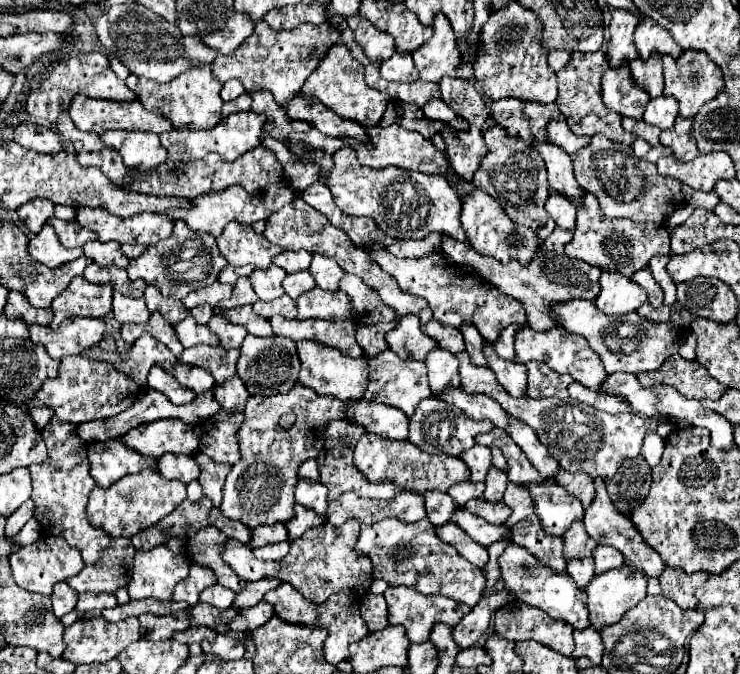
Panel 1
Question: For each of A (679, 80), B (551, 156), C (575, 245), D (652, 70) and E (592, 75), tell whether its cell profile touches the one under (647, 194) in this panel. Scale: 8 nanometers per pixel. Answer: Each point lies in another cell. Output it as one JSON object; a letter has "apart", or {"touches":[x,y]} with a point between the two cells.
{"A":"apart","B":{"touches":[574,176]},"C":{"touches":[620,218]},"D":"apart","E":{"touches":[611,139]}}

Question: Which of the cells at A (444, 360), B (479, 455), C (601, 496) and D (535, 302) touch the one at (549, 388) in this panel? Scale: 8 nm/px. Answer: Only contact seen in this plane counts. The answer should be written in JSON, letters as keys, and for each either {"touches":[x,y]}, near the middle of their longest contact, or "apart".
{"A":"apart","B":"apart","C":"apart","D":"apart"}

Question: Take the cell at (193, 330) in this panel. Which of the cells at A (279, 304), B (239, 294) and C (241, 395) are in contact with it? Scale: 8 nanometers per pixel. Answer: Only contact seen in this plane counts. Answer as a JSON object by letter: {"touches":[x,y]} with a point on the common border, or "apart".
{"A":"apart","B":"apart","C":"apart"}

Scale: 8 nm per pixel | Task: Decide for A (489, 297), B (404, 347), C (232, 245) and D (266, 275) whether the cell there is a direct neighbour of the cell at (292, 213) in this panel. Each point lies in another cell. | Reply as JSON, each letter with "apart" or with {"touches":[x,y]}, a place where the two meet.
{"A":{"touches":[397,282]},"B":{"touches":[412,314]},"C":{"touches":[272,242]},"D":"apart"}

